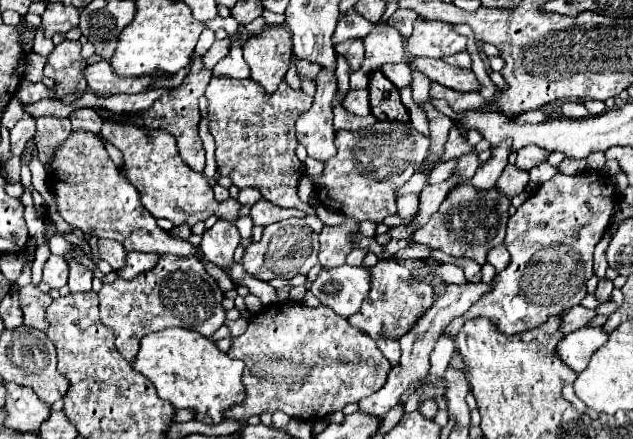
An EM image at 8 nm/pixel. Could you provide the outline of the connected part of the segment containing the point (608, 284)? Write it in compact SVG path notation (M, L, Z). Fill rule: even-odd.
M602 278L600 282L598 282L598 288L596 288L596 298L598 300L608 300L610 298L610 294L612 294L612 288L614 288L614 284L612 284L612 280L608 280L608 278Z

